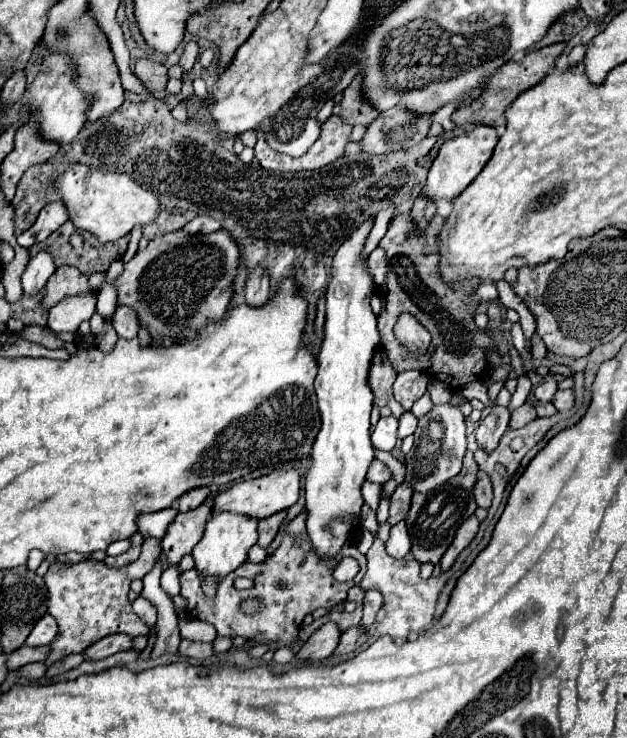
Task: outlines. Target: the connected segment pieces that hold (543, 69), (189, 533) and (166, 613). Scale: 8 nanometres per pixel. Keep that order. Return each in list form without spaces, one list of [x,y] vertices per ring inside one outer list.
[[[559,42],[559,44],[551,44],[551,46],[545,46],[541,50],[533,50],[533,52],[527,52],[525,58],[521,62],[507,62],[505,66],[501,66],[497,70],[497,74],[487,82],[483,94],[469,106],[461,106],[457,108],[457,112],[453,114],[453,122],[457,126],[465,126],[465,124],[487,124],[487,126],[503,126],[505,124],[505,108],[525,90],[533,88],[537,82],[541,82],[549,68],[555,64],[555,60],[563,54],[567,42]]]
[[[209,498],[199,508],[179,514],[175,522],[169,526],[167,534],[163,536],[163,552],[167,556],[169,566],[175,566],[181,562],[183,556],[193,552],[193,546],[201,540],[207,520],[211,518],[213,498]]]
[[[161,562],[155,564],[155,568],[143,578],[143,596],[147,600],[151,600],[157,606],[157,642],[153,646],[151,658],[159,658],[161,654],[169,652],[169,654],[177,654],[181,636],[179,636],[179,628],[177,628],[177,616],[175,616],[175,608],[171,602],[171,596],[167,592],[161,590],[159,586],[159,576],[161,576]]]

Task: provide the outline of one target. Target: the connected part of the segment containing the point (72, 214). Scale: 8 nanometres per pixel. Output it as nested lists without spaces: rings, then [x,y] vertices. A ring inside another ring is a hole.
[[[73,164],[65,174],[55,180],[55,190],[67,204],[69,218],[75,228],[91,232],[99,242],[113,242],[129,234],[135,226],[147,226],[155,222],[161,206],[155,194],[135,184],[127,174],[99,172],[85,164]]]

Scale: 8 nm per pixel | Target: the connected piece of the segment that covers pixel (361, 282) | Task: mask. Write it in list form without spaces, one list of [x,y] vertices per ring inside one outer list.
[[[373,218],[371,222],[363,222],[363,226],[359,226],[359,230],[355,230],[355,234],[351,234],[351,238],[335,252],[333,272],[325,296],[325,328],[317,356],[319,372],[315,378],[321,430],[313,444],[311,468],[305,474],[305,508],[309,512],[307,534],[313,548],[325,558],[333,558],[349,540],[363,506],[361,484],[365,482],[367,468],[375,458],[369,440],[373,392],[367,386],[367,370],[371,368],[371,358],[379,348],[379,332],[377,318],[369,306],[373,276],[367,268],[367,260],[363,258],[363,246],[371,228]]]

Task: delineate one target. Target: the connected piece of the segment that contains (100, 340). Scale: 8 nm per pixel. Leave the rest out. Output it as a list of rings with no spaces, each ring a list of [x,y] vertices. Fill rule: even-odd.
[[[111,316],[109,318],[105,318],[105,334],[101,334],[101,336],[97,336],[97,346],[103,350],[103,352],[109,352],[113,346],[115,346],[115,342],[117,342],[117,332],[115,332],[115,328],[113,328],[113,324],[111,324]]]

